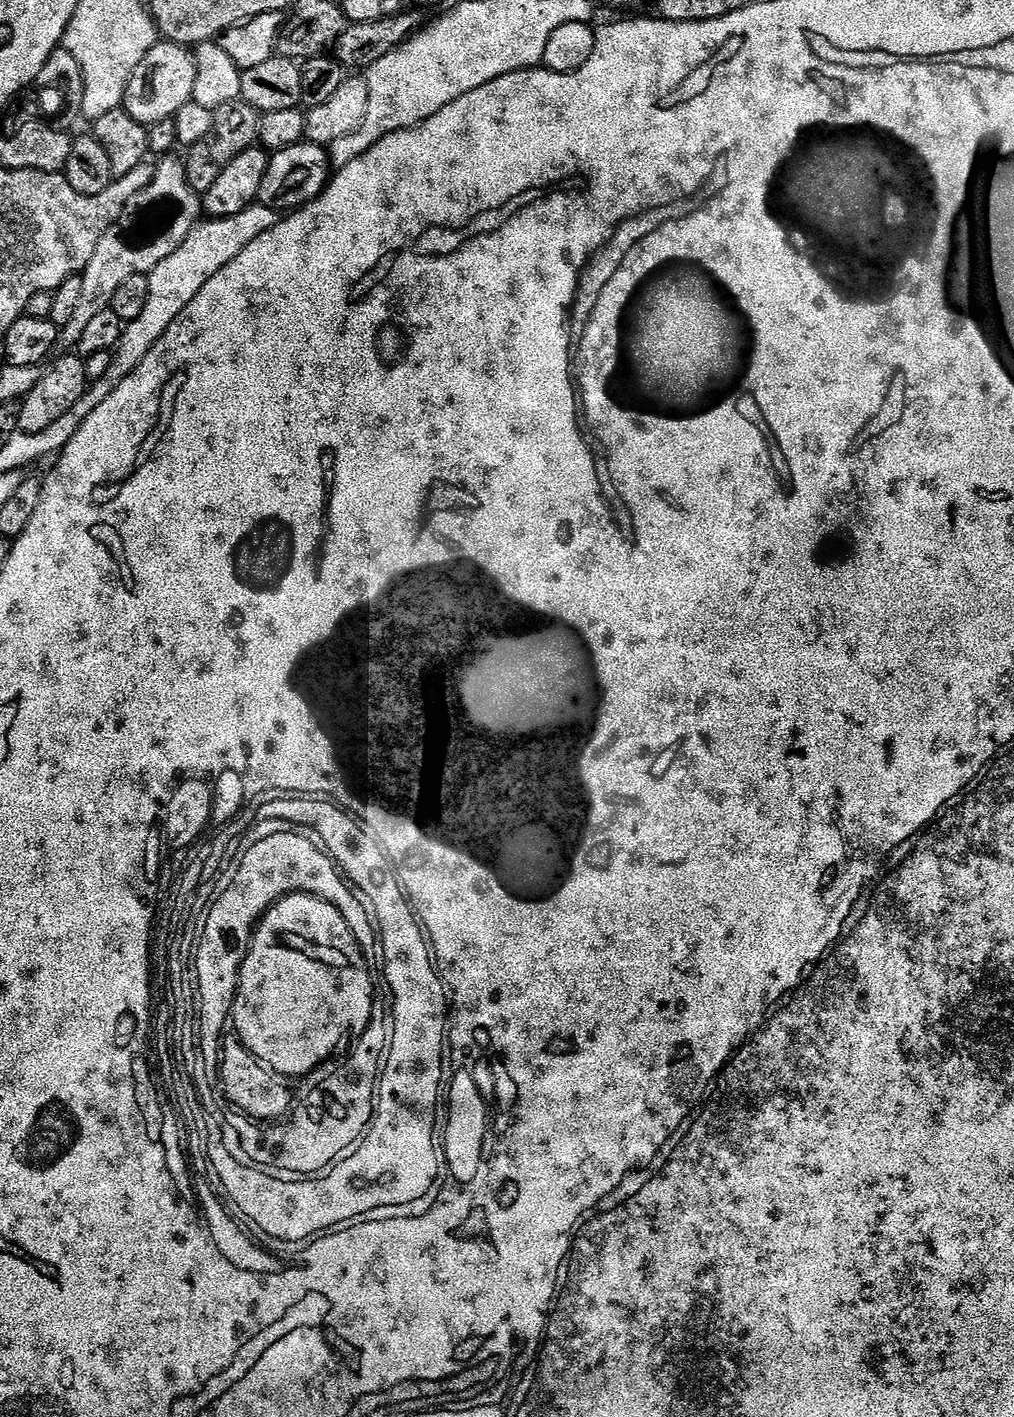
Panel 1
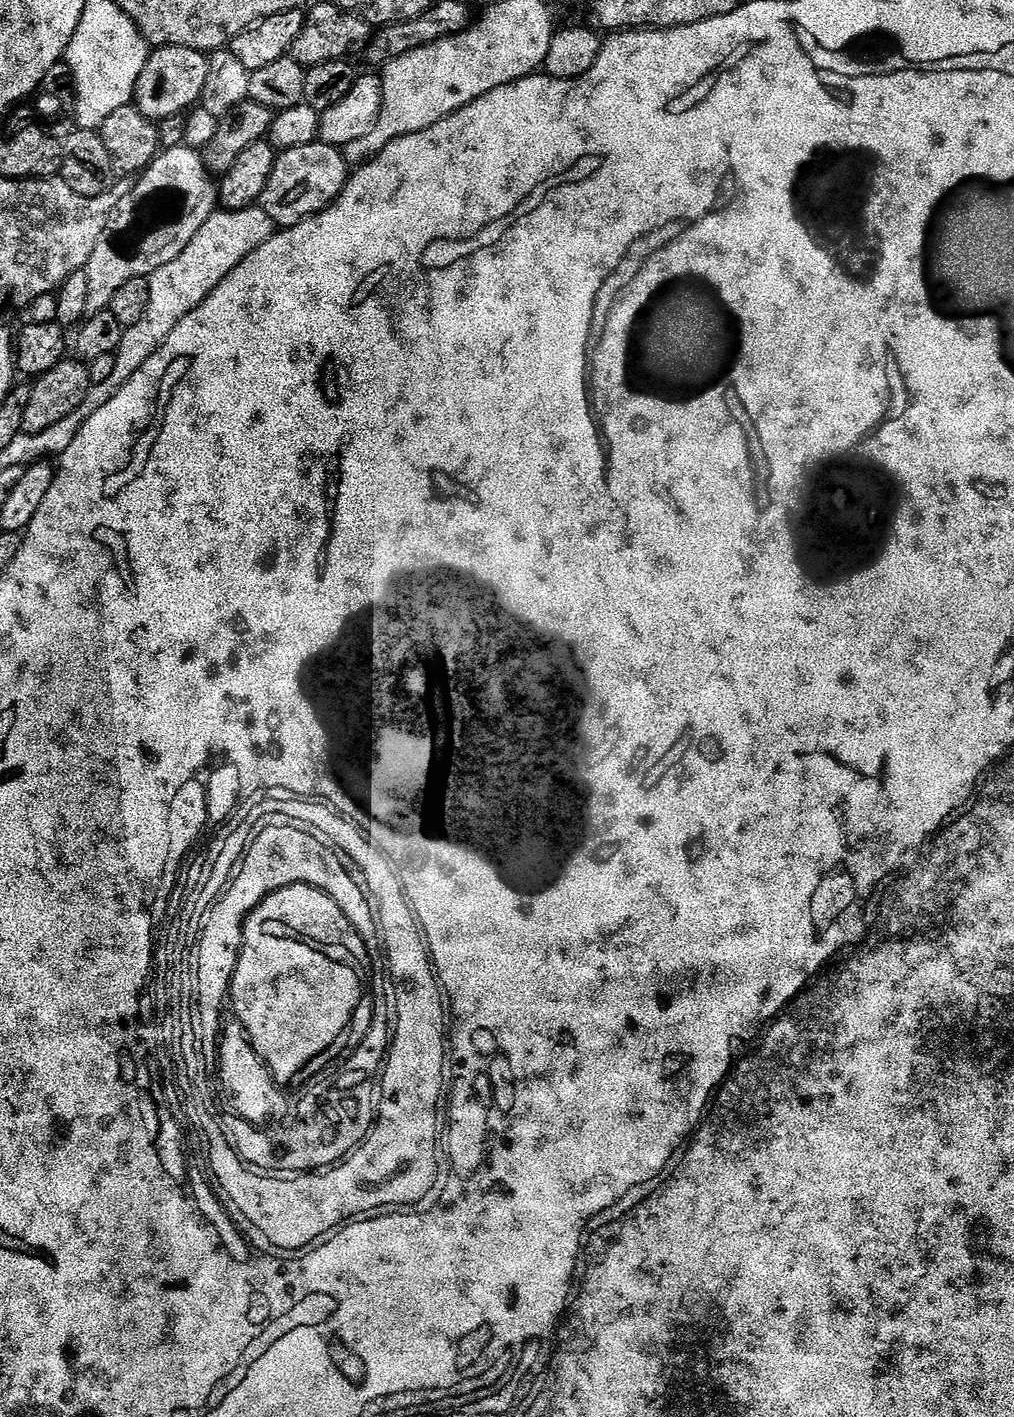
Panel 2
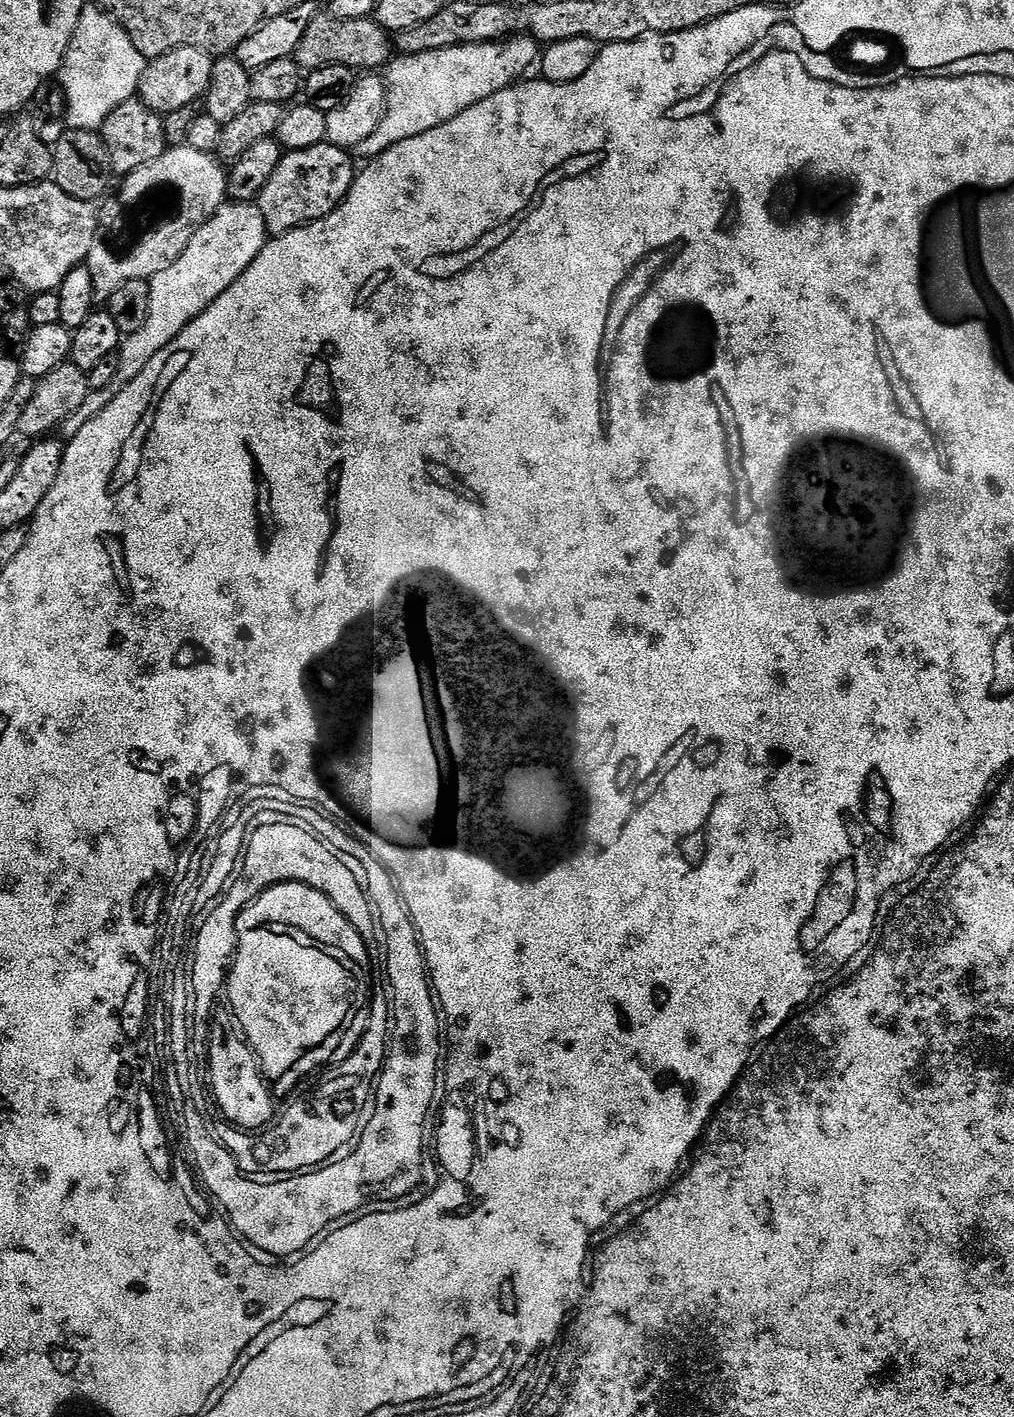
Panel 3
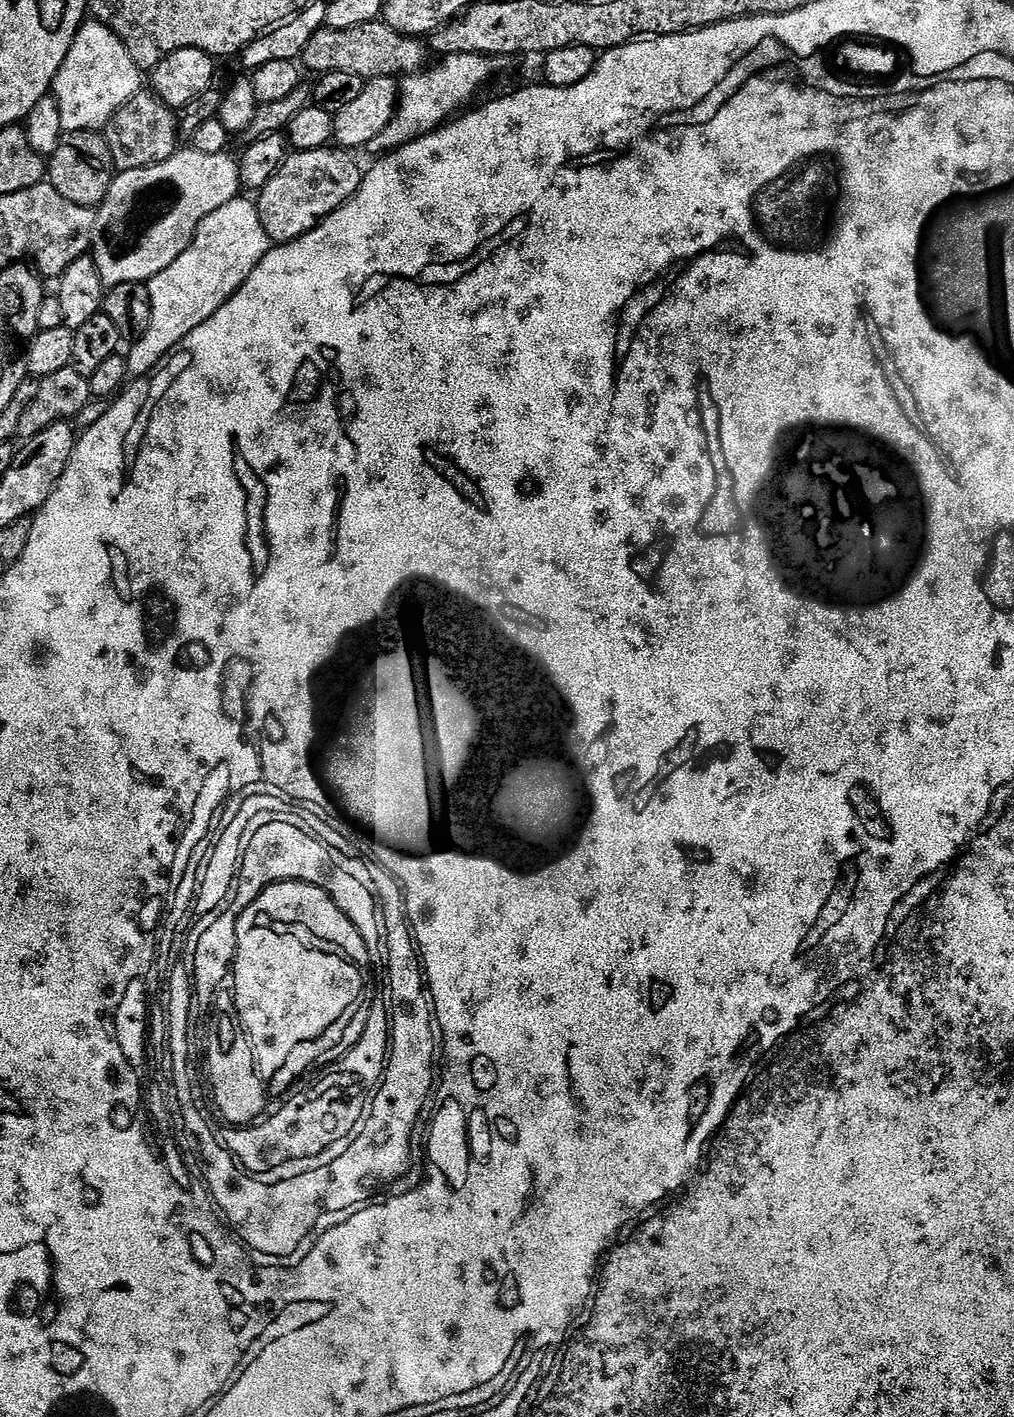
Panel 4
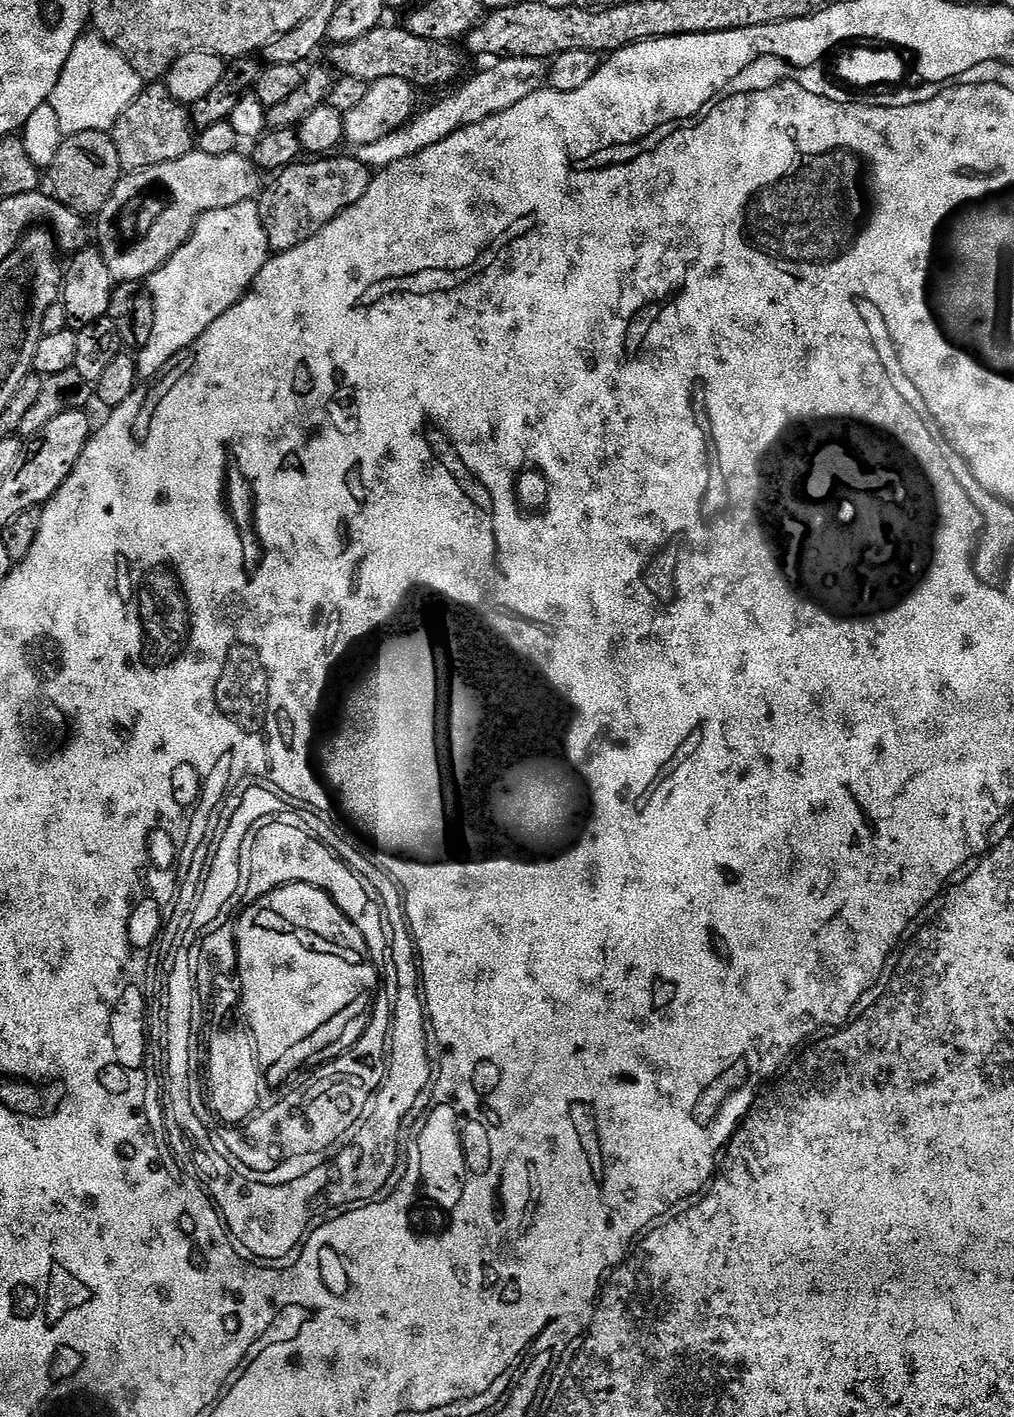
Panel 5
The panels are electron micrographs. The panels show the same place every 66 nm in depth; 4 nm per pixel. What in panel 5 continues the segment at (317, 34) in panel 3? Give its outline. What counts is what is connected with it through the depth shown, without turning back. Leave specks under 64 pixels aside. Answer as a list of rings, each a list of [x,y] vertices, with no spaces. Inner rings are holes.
[[[381,26],[354,42],[332,44],[329,49],[327,63],[340,76],[358,78],[368,85],[378,78],[402,78],[420,90],[436,88],[439,84],[451,85],[451,80],[459,74],[464,64],[459,47],[451,43],[439,44],[426,38],[414,38],[414,34],[410,34],[403,26]]]

